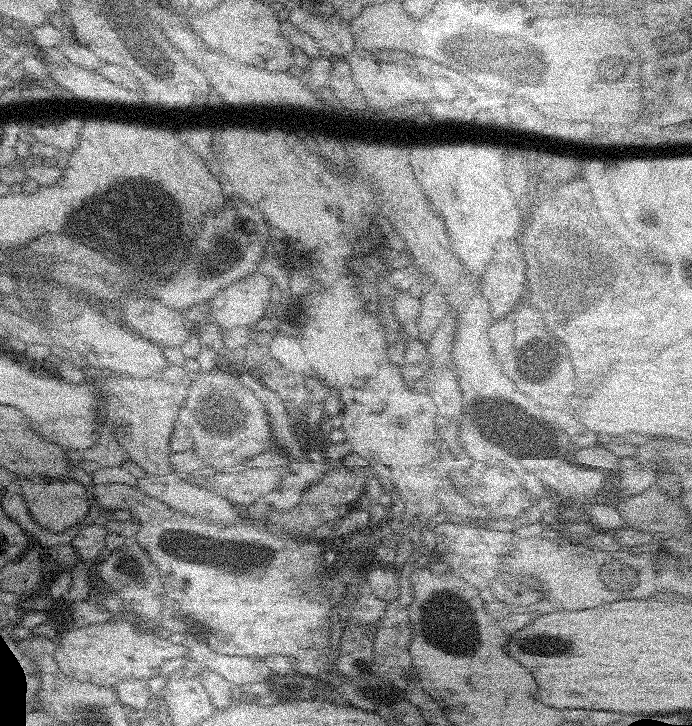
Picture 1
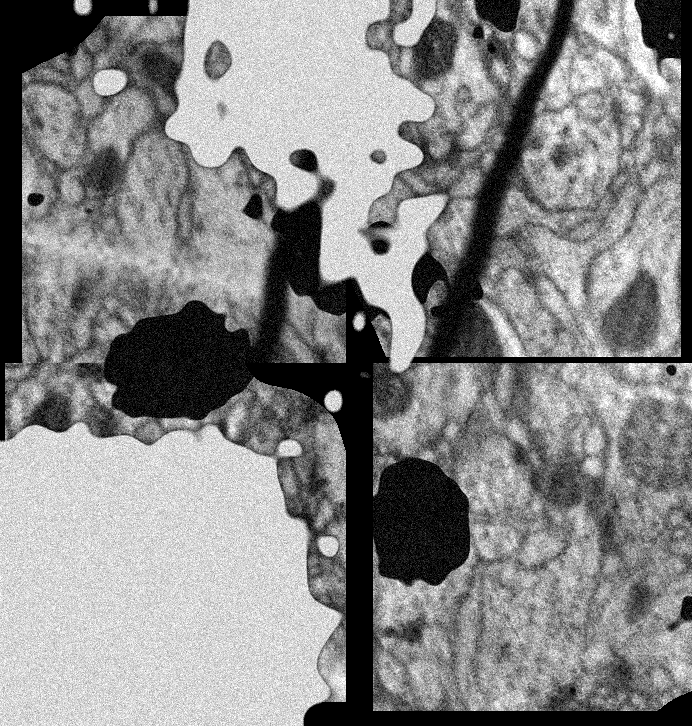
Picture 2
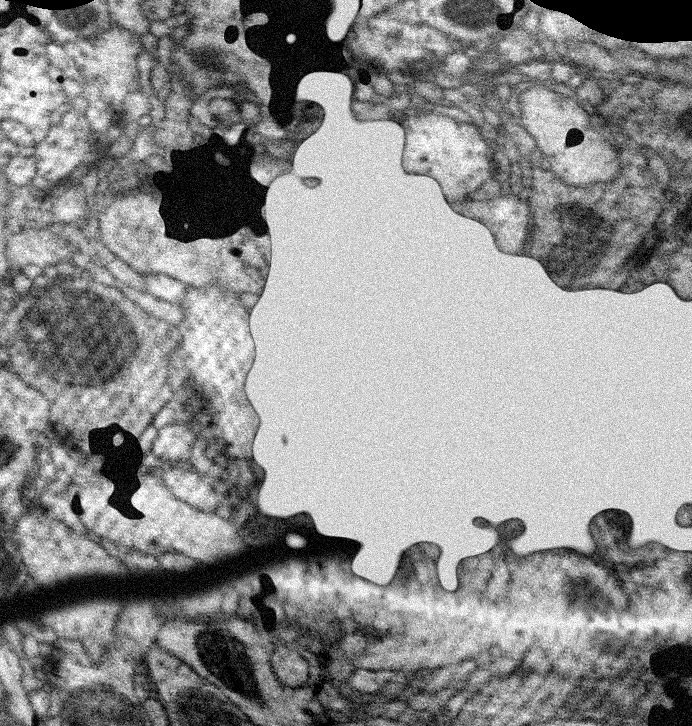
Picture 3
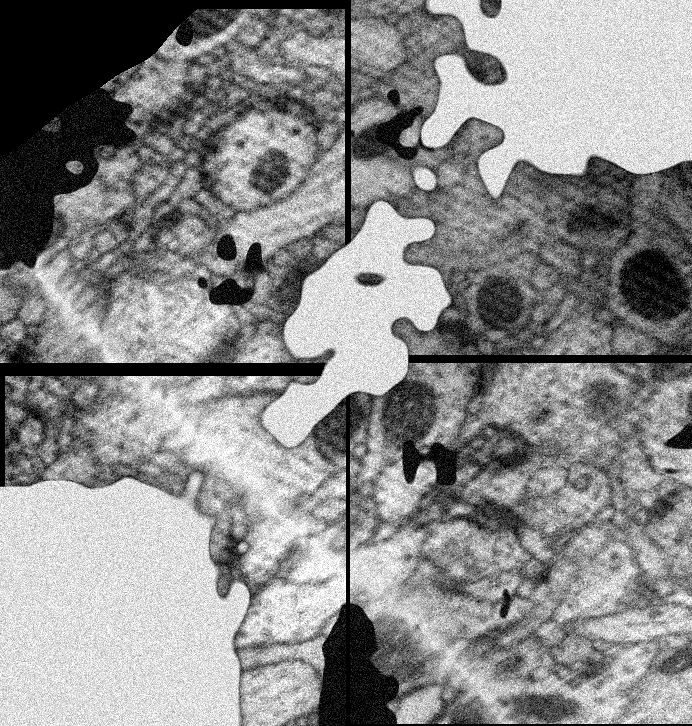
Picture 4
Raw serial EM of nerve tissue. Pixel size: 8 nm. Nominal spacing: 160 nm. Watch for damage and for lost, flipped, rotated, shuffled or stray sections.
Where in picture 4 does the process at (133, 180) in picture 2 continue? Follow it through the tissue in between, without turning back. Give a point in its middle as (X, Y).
(252, 703)

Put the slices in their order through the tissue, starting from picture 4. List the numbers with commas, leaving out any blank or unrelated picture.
4, 3, 2, 1

